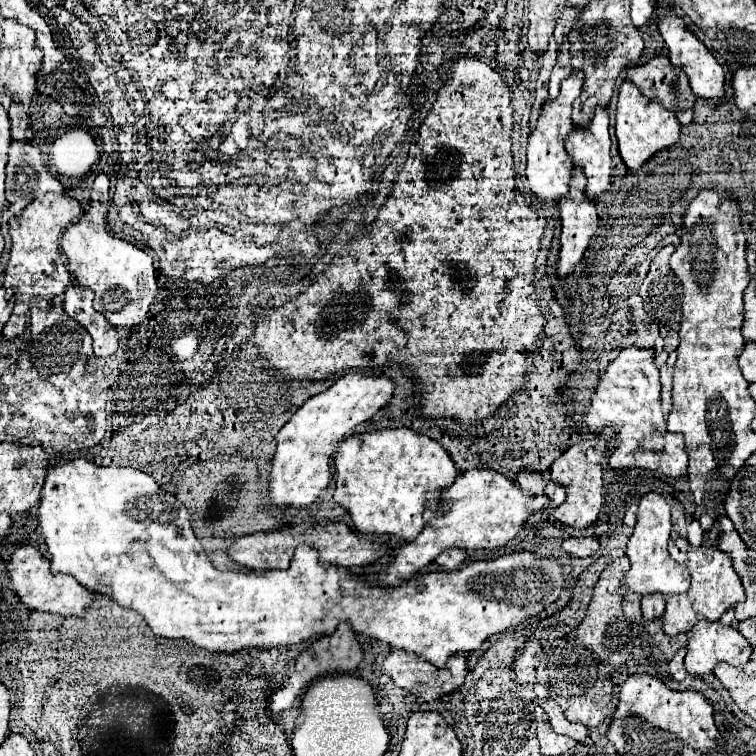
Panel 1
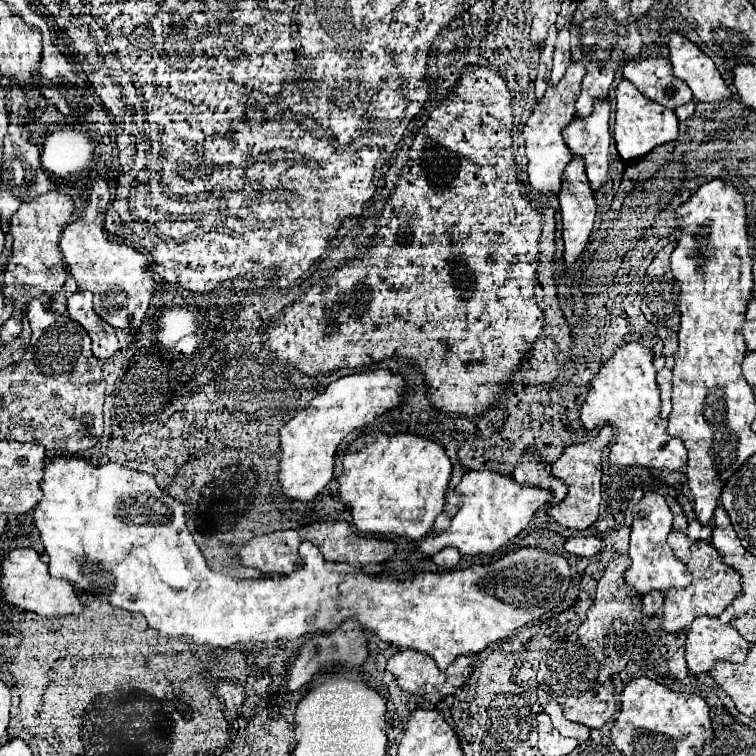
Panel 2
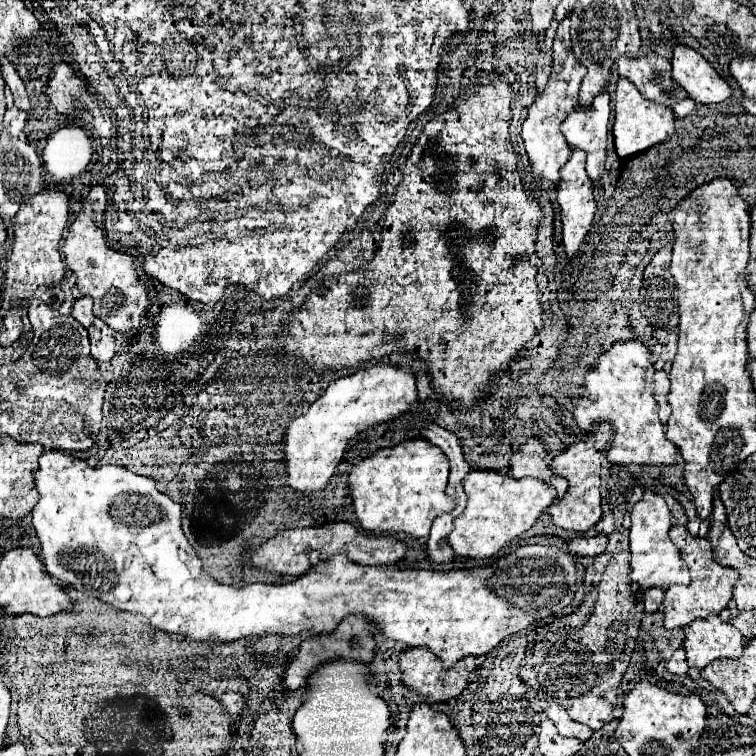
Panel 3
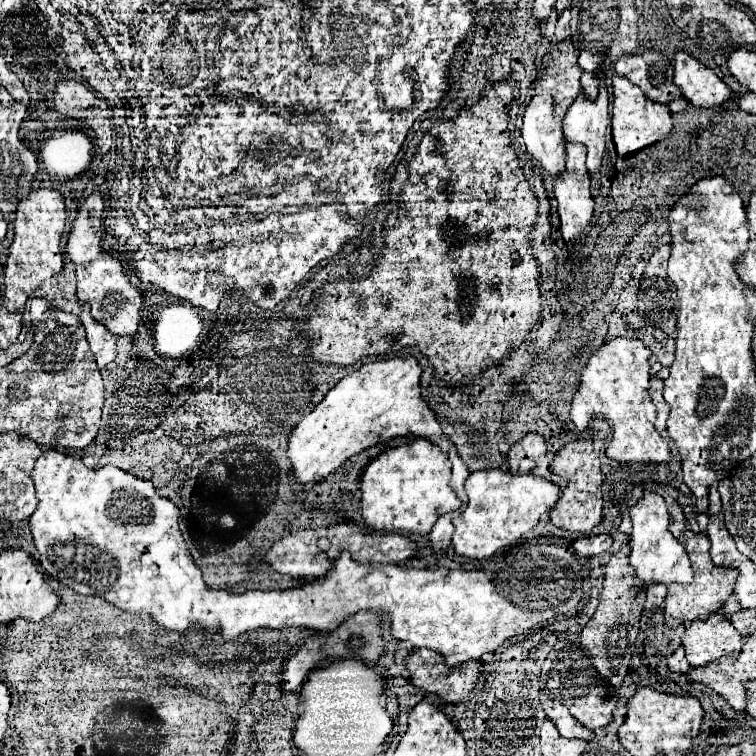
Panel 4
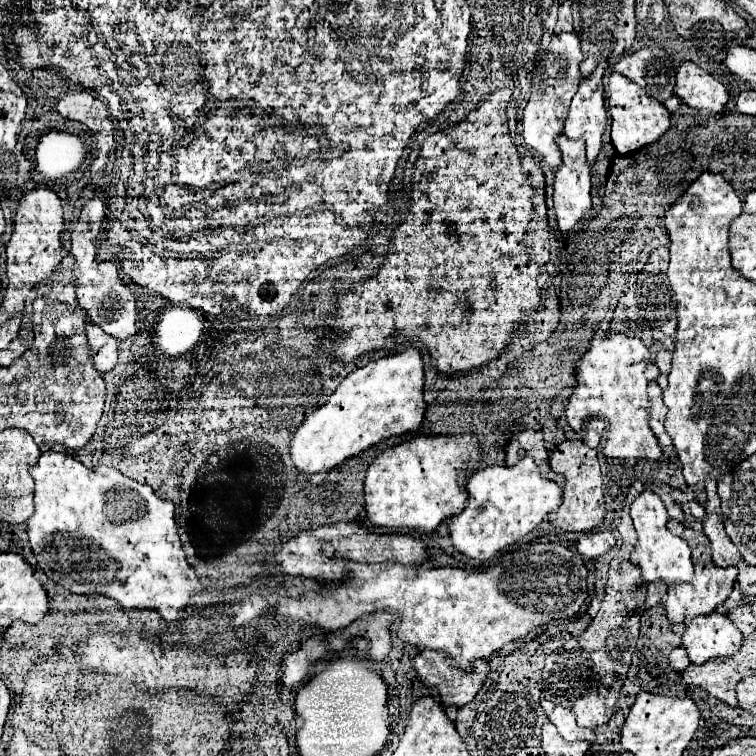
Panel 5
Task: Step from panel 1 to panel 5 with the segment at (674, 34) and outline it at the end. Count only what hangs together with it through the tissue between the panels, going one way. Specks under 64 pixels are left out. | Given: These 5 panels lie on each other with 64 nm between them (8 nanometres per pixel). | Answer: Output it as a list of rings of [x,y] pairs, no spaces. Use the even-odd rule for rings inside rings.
[[[684,62],[678,68],[674,94],[690,108],[704,108],[716,114],[722,114],[728,102],[728,90],[714,80],[712,74],[692,62]]]

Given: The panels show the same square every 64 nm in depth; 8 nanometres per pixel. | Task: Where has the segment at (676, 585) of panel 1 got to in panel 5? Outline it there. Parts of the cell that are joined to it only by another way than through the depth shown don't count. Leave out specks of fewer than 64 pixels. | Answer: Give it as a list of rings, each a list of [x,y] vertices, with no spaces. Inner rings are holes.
[[[650,490],[642,492],[630,506],[630,518],[634,520],[634,528],[638,532],[638,544],[636,544],[636,550],[632,552],[630,562],[640,566],[642,578],[646,582],[654,582],[654,580],[686,582],[686,580],[690,580],[694,574],[694,566],[690,560],[690,546],[686,540],[682,540],[666,530],[668,514],[666,514],[666,508],[664,508],[664,502],[660,500],[660,496]]]

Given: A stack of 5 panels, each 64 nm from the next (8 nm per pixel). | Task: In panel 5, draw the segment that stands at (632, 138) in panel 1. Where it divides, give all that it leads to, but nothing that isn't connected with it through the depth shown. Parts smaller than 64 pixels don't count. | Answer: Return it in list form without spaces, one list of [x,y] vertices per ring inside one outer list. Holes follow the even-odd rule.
[[[612,74],[608,78],[608,114],[612,126],[612,144],[622,156],[656,142],[670,126],[670,112],[664,108],[664,104],[652,100],[644,88],[620,74]]]

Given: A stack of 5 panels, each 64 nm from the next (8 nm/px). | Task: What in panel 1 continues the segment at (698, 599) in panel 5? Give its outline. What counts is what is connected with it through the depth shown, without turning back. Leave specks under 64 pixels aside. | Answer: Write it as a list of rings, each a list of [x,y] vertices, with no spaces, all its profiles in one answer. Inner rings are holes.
[[[682,536],[672,538],[668,544],[672,546],[672,552],[674,552],[674,548],[678,550],[678,554],[674,558],[678,562],[684,562],[692,574],[692,586],[686,594],[672,594],[666,598],[666,610],[662,614],[662,620],[664,620],[664,632],[668,636],[688,632],[698,622],[700,616],[704,616],[708,620],[720,620],[720,616],[728,608],[734,608],[738,602],[744,600],[742,582],[736,576],[736,570],[732,568],[732,560],[728,554],[724,554],[716,548],[700,548],[700,550],[692,548],[690,550],[688,540]]]

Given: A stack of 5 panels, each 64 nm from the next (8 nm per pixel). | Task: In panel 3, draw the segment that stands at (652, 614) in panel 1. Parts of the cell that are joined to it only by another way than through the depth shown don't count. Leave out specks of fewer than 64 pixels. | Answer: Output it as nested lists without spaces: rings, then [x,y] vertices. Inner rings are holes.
[[[648,588],[644,592],[644,610],[646,612],[656,612],[664,600],[664,590],[662,588]]]

